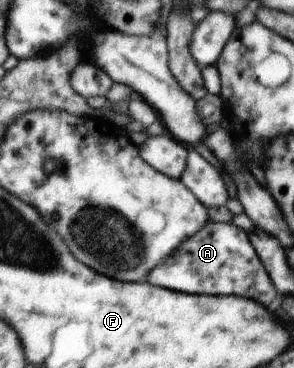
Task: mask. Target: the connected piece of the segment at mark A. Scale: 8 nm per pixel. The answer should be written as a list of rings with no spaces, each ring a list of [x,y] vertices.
[[[207,221],[199,232],[183,241],[169,257],[162,258],[147,276],[147,282],[180,293],[245,296],[255,298],[255,302],[263,302],[263,306],[267,306],[277,292],[261,264],[263,262],[243,229],[229,221]]]

